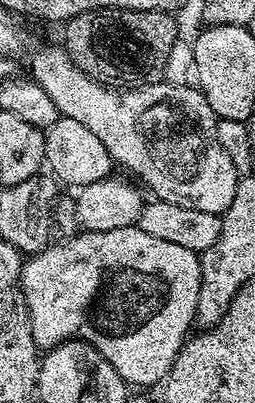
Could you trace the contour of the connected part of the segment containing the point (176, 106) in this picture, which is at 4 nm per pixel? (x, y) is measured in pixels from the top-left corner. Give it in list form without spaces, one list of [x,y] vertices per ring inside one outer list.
[[[60,44],[45,45],[34,51],[31,77],[39,83],[39,87],[43,87],[43,91],[47,91],[47,95],[51,95],[51,99],[55,99],[60,116],[79,119],[79,123],[83,123],[83,127],[92,131],[99,138],[99,143],[107,147],[118,166],[126,165],[134,173],[134,178],[141,177],[140,184],[146,190],[149,188],[156,200],[179,203],[179,207],[195,207],[195,211],[211,211],[218,215],[231,207],[239,175],[235,171],[235,163],[231,163],[231,155],[227,155],[219,143],[219,118],[211,111],[200,89],[192,84],[169,85],[168,80],[158,85],[144,85],[141,89],[114,89],[100,85],[75,67]]]

